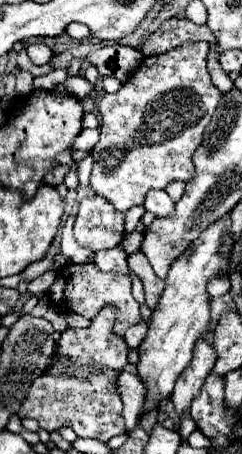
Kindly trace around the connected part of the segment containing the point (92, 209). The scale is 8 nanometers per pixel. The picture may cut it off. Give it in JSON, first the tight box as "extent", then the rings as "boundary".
{"extent":[75,194,125,252],"boundary":[[[89,194],[79,204],[75,218],[75,240],[93,252],[115,248],[125,232],[123,220],[125,214],[115,210],[111,202],[103,196]]]}

